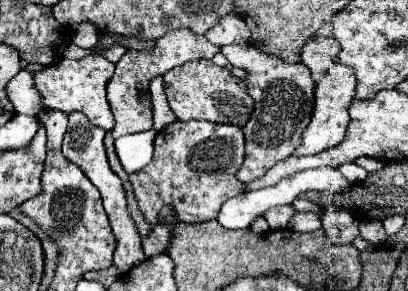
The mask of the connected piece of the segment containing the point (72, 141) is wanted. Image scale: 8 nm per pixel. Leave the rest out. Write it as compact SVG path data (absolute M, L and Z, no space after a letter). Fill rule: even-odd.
M69 115L69 123L67 123L67 133L63 137L63 155L73 161L77 167L81 167L81 171L87 175L87 179L99 189L101 197L103 197L103 205L105 205L105 213L109 217L115 241L117 241L117 249L115 249L115 261L113 265L121 269L121 273L131 271L133 267L137 267L137 263L145 261L145 255L141 251L141 237L139 231L135 227L135 221L127 209L127 195L123 189L123 181L113 173L113 169L109 167L107 155L105 155L105 147L103 147L103 137L105 131L99 127L93 127L85 115Z

